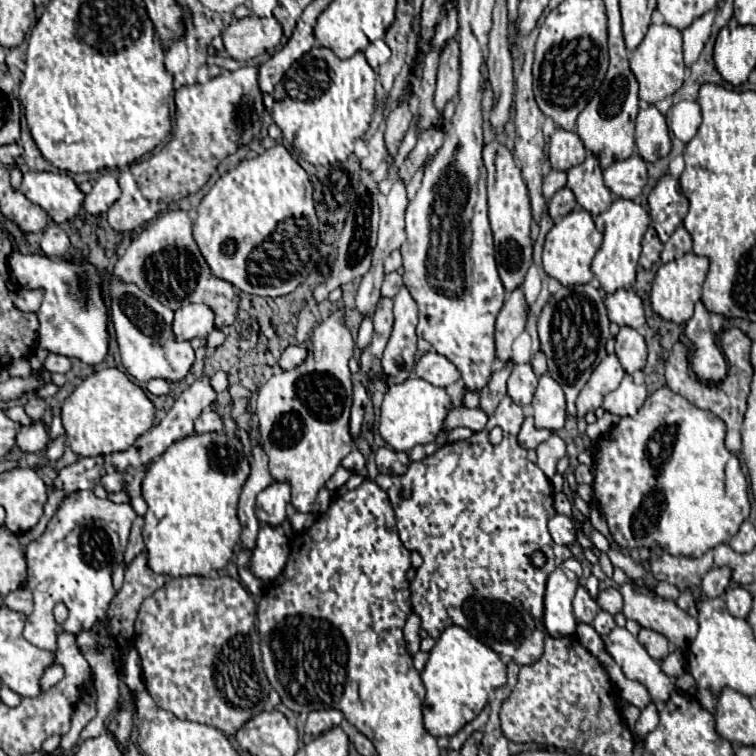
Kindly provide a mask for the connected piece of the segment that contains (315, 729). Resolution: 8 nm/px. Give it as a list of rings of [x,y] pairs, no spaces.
[[[333,708],[331,710],[317,710],[317,712],[309,714],[307,724],[305,724],[305,732],[311,736],[319,736],[329,728],[339,726],[341,722],[343,722],[343,714],[339,710],[333,710]]]

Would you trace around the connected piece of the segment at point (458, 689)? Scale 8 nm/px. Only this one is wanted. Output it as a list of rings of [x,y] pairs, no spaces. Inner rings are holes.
[[[449,626],[431,648],[421,680],[425,684],[425,700],[421,706],[423,724],[431,736],[439,738],[453,736],[471,722],[487,704],[489,694],[507,682],[507,674],[501,658],[493,650],[477,642],[459,626]]]

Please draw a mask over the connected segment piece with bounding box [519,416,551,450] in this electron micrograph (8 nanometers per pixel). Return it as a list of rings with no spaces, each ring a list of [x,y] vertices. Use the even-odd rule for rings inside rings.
[[[527,416],[523,426],[521,426],[521,432],[519,432],[519,446],[525,450],[537,448],[549,436],[551,436],[551,430],[537,430],[533,424],[533,416]]]

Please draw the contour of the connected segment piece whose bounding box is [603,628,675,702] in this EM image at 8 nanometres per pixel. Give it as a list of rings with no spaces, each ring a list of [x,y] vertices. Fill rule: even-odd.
[[[615,628],[611,634],[603,636],[603,642],[629,680],[641,682],[655,702],[669,700],[671,692],[675,692],[675,684],[627,628]]]

